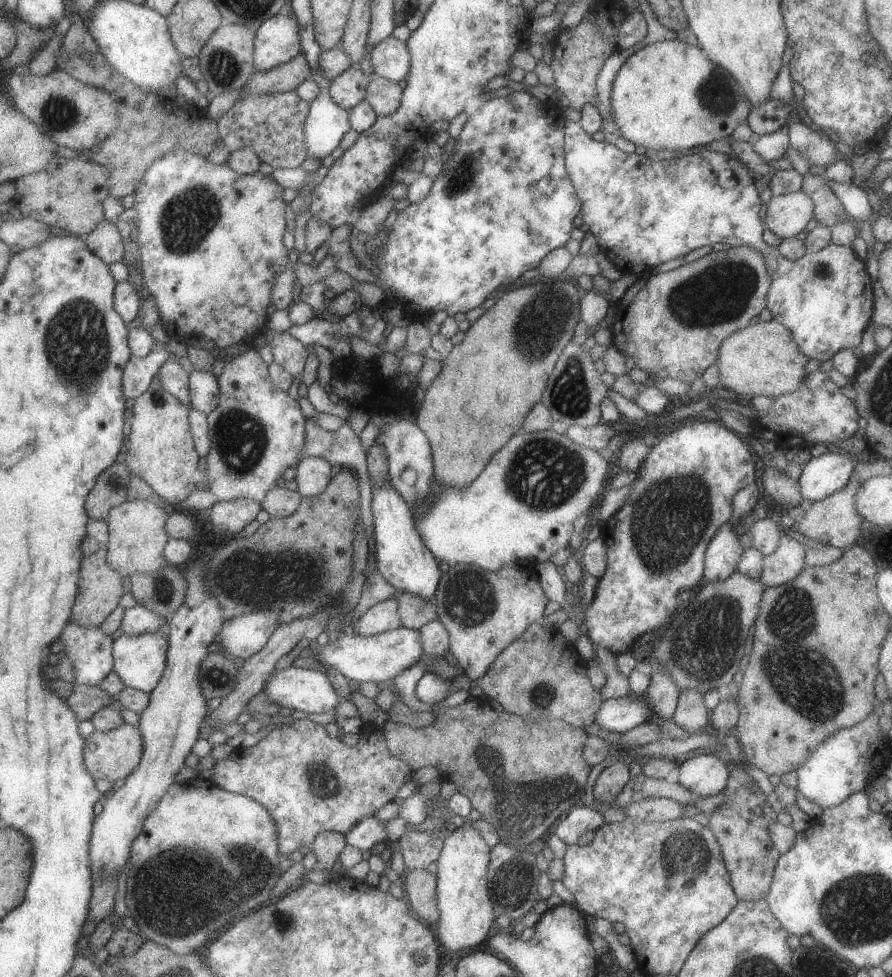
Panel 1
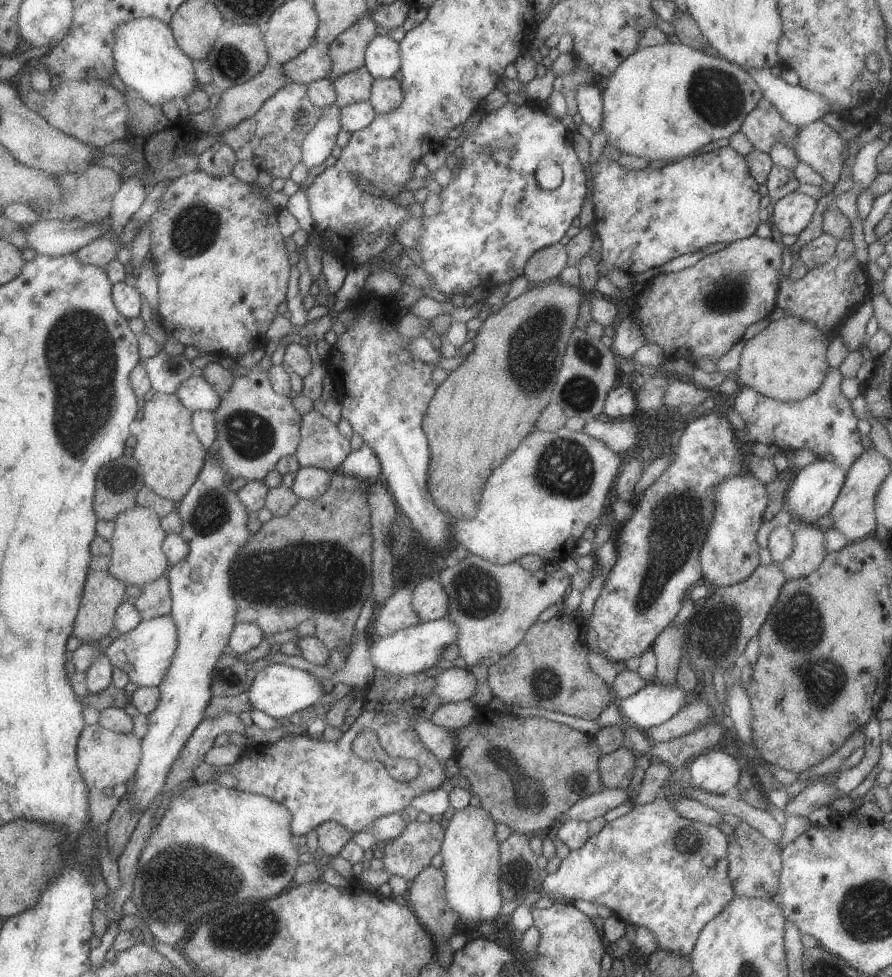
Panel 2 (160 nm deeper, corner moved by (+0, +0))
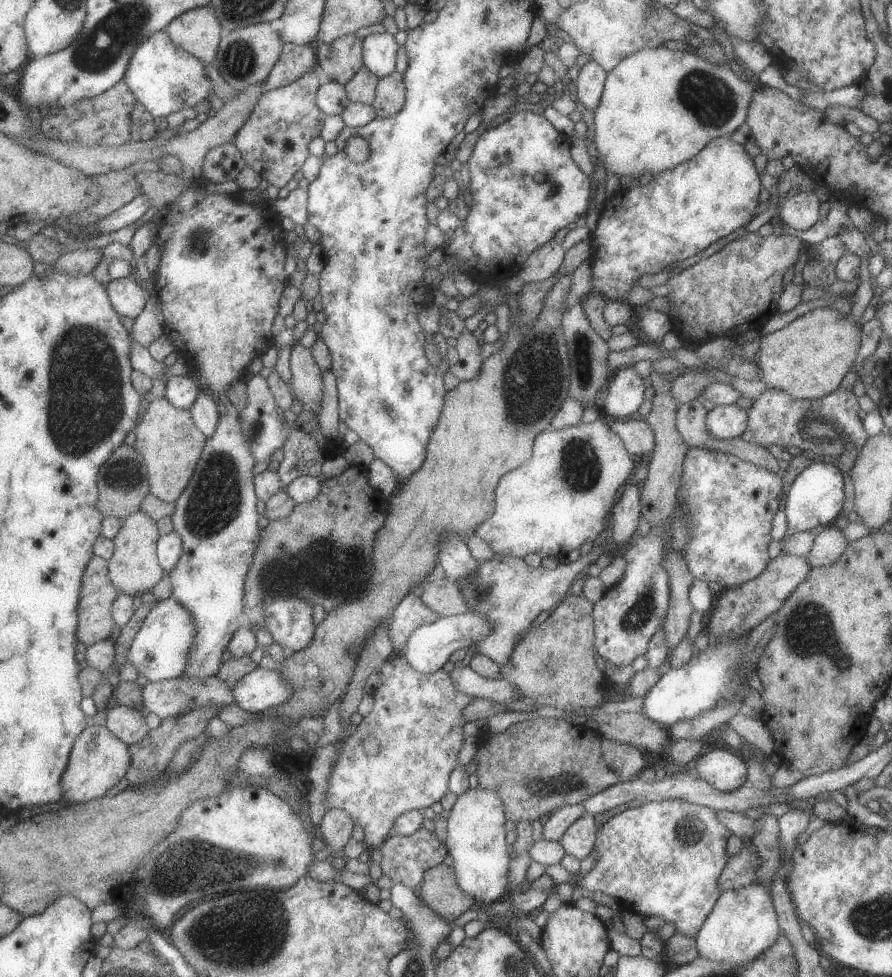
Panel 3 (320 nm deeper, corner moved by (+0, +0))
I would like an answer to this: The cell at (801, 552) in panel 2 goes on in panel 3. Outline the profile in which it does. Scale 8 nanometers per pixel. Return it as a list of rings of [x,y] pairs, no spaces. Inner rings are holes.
[[[826,526],[814,538],[812,549],[805,558],[812,568],[834,563],[843,554],[847,543],[837,526]]]

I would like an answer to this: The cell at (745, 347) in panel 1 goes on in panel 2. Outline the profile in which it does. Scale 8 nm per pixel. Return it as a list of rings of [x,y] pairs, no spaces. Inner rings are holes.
[[[787,316],[771,321],[761,332],[748,340],[740,352],[737,369],[732,373],[737,378],[737,384],[752,388],[762,395],[780,401],[800,401],[814,393],[827,374],[825,350],[829,341],[826,336],[813,324],[796,316]]]

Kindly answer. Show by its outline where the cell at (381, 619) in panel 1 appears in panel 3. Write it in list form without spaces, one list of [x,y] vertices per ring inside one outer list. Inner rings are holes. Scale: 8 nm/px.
[[[407,594],[393,609],[392,617],[387,622],[387,630],[389,631],[389,638],[392,642],[396,653],[404,650],[404,645],[407,642],[408,636],[421,625],[428,625],[429,623],[439,620],[441,617],[435,612],[430,611],[420,595]]]

